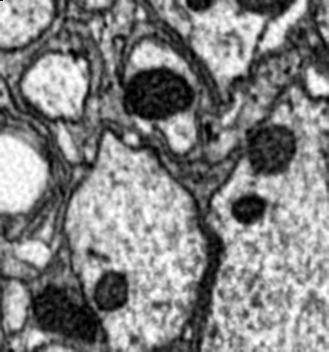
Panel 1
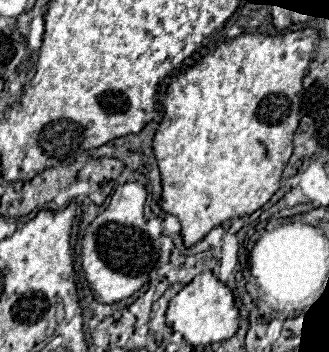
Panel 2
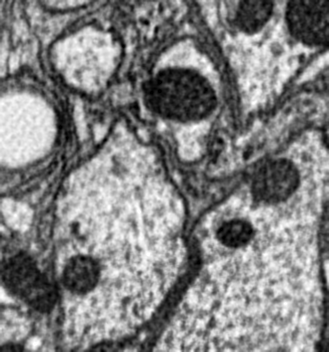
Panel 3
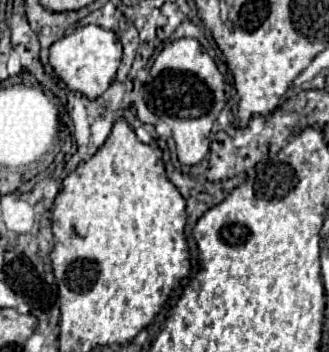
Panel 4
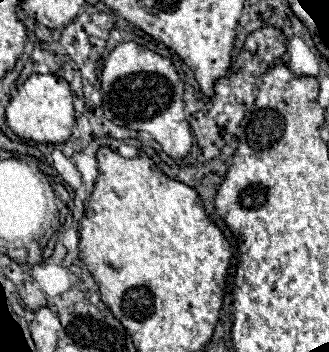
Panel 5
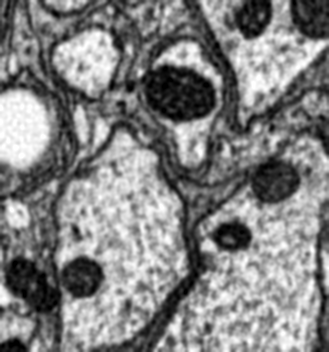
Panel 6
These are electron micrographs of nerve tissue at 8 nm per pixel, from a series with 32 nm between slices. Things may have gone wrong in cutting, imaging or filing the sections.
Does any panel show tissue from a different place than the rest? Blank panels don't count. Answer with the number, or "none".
none

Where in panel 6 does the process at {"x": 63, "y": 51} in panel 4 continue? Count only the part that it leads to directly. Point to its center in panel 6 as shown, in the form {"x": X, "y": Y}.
{"x": 87, "y": 63}

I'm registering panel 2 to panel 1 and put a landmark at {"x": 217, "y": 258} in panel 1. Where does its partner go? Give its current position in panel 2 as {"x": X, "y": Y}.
{"x": 166, "y": 78}

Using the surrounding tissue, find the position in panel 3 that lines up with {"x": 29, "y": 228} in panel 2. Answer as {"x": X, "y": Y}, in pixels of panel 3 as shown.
{"x": 278, "y": 86}

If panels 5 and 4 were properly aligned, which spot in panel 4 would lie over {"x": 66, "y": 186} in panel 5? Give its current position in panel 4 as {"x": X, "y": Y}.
{"x": 73, "y": 139}

